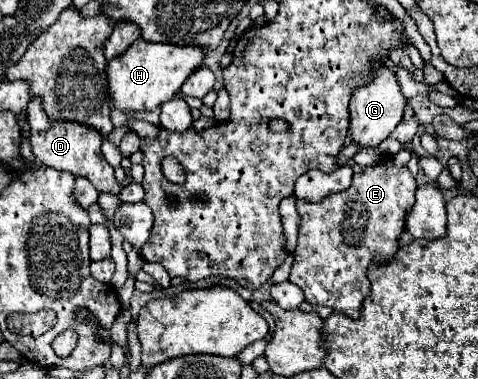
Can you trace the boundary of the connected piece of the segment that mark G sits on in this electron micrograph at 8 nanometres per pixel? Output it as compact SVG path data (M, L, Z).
M386 65L374 67L374 75L376 75L374 81L366 87L356 89L352 95L352 101L350 101L348 135L350 135L352 143L356 143L358 147L364 147L364 149L378 147L396 129L396 125L404 117L404 105L406 105L406 99L400 93L396 75Z

